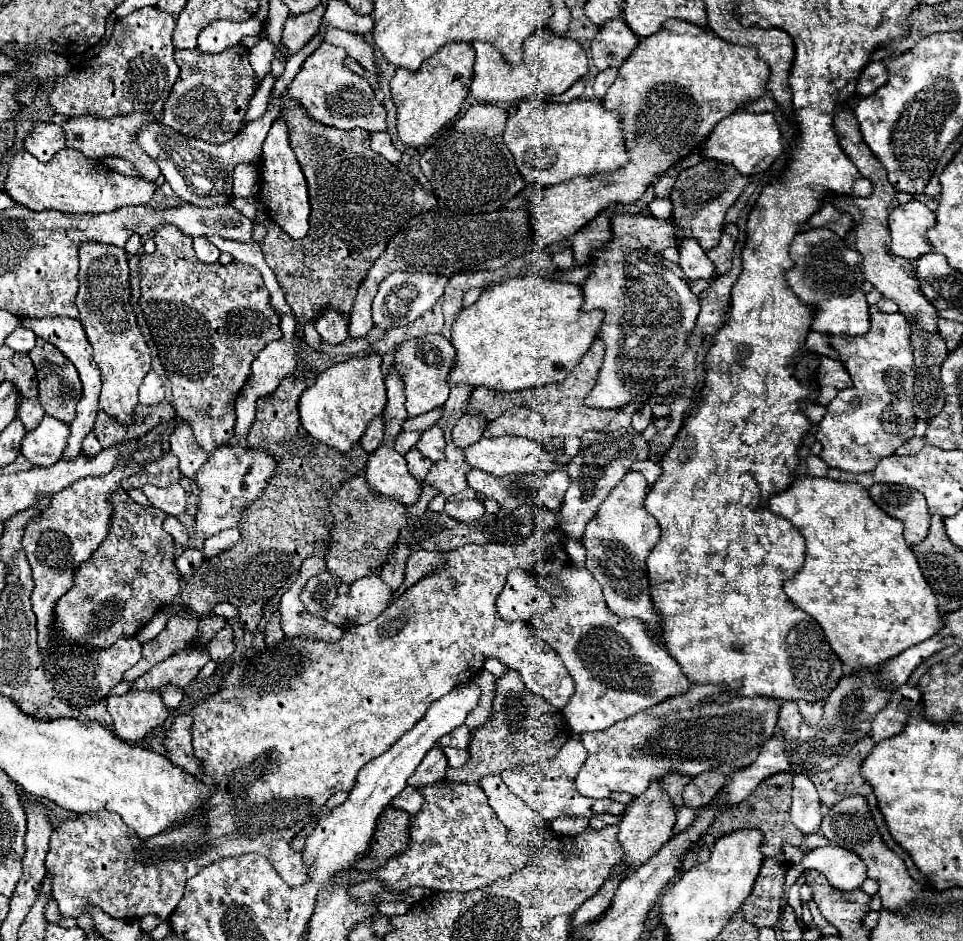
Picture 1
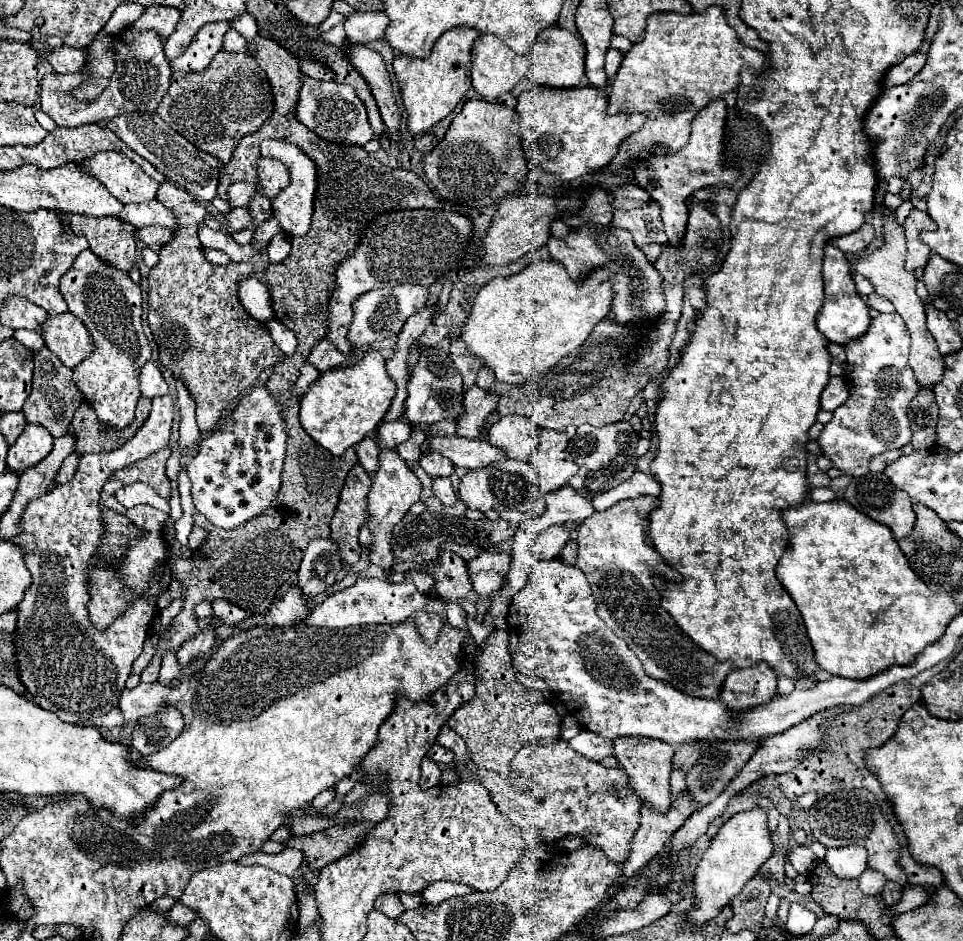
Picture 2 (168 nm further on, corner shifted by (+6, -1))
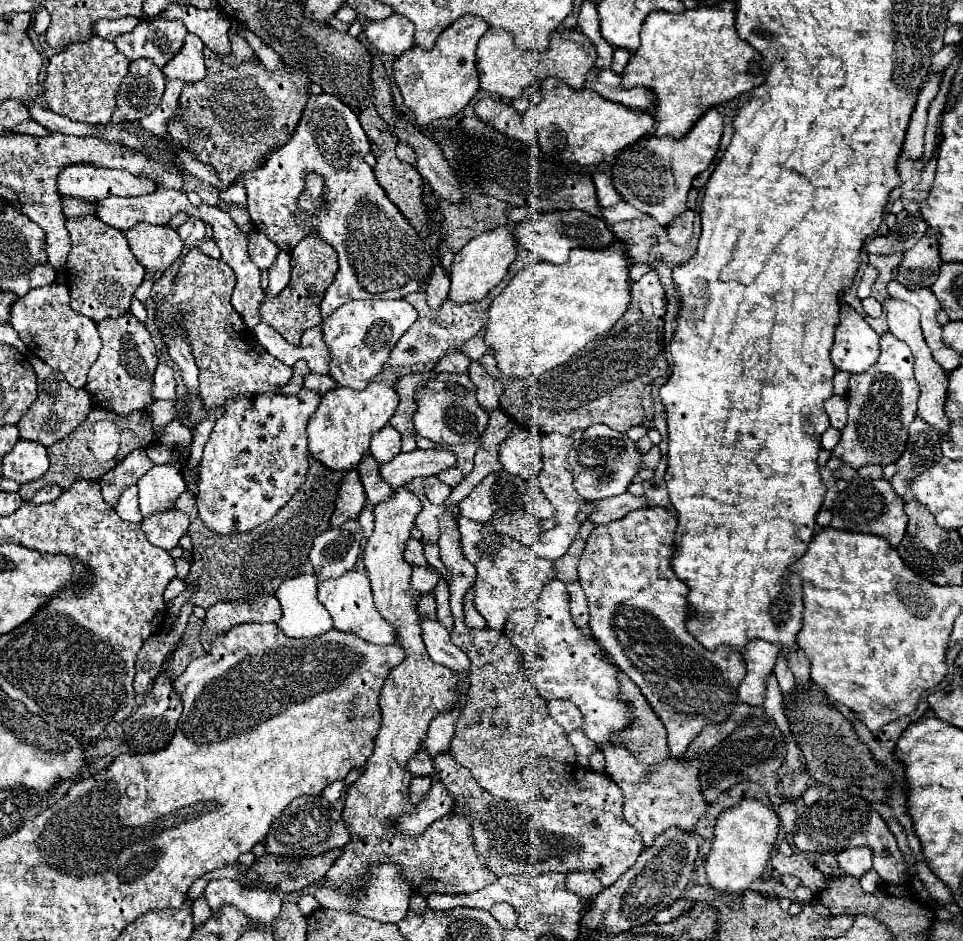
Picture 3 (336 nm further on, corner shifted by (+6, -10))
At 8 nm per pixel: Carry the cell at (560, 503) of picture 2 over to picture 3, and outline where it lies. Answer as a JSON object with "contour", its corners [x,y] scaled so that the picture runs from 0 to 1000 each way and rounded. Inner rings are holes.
{"contour":[[[649,523],[645,527],[630,529],[630,531],[624,531],[624,533],[614,533],[614,536],[618,536],[618,544],[610,553],[616,553],[618,557],[632,557],[632,555],[645,553],[653,544],[674,538],[672,529],[661,529],[653,523]]]}

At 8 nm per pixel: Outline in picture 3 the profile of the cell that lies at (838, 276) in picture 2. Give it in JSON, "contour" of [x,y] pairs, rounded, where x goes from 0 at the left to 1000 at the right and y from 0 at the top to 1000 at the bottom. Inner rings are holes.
{"contour":[[[880,323],[873,325],[873,342],[867,351],[863,383],[869,393],[892,397],[911,385],[913,357],[911,353]]]}

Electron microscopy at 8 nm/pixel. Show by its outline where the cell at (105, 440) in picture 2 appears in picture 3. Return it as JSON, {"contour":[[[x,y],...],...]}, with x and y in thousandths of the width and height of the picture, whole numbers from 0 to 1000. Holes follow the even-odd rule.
{"contour":[[[97,434],[92,442],[88,444],[88,448],[84,448],[84,453],[80,453],[80,457],[72,461],[72,465],[65,465],[63,470],[57,470],[55,474],[49,476],[51,489],[53,489],[51,499],[43,508],[30,514],[24,514],[20,525],[26,533],[30,533],[36,527],[36,523],[47,516],[59,514],[61,519],[70,521],[80,510],[101,510],[109,502],[113,502],[117,495],[128,491],[132,482],[136,482],[138,478],[153,476],[157,468],[159,468],[159,451],[157,451],[155,438],[142,436],[142,438],[136,438],[134,442],[121,442],[113,436]]]}

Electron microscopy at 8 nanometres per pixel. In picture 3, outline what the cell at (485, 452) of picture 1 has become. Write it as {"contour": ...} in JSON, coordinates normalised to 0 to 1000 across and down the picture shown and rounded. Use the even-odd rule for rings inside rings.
{"contour":[[[429,478],[423,482],[412,482],[406,491],[394,495],[396,508],[406,516],[414,519],[421,516],[431,506],[448,506],[456,504],[458,499],[472,495],[475,489],[466,478]]]}

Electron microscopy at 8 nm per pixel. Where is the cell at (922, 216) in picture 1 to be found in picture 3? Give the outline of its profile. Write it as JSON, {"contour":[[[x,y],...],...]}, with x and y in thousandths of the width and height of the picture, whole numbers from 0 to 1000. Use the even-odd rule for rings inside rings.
{"contour":[[[965,244],[946,266],[940,268],[931,300],[938,302],[944,308],[954,308],[954,306],[965,306],[973,298],[975,283],[979,281],[975,272],[975,247]]]}

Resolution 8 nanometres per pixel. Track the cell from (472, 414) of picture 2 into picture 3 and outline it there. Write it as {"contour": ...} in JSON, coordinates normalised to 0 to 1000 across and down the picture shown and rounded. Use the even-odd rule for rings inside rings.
{"contour":[[[489,385],[487,389],[487,400],[491,404],[491,408],[495,410],[495,427],[504,434],[504,436],[514,436],[518,431],[518,423],[522,419],[522,408],[512,402],[502,389],[499,385]]]}

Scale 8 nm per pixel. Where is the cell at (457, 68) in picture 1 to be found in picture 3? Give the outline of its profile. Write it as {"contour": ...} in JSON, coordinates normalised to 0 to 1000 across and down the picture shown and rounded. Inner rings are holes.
{"contour":[[[487,17],[477,19],[464,28],[448,53],[437,53],[435,49],[425,51],[408,68],[408,81],[416,96],[418,108],[431,119],[433,130],[445,132],[456,125],[466,125],[479,119],[489,104],[497,98],[497,77],[493,70],[493,53],[497,40],[508,32],[502,19]]]}

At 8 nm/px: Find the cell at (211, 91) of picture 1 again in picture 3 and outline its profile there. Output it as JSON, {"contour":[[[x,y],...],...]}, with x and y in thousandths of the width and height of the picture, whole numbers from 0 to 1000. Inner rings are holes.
{"contour":[[[221,57],[215,60],[215,81],[205,89],[192,89],[186,104],[186,123],[175,130],[180,151],[198,159],[200,166],[225,179],[232,193],[242,193],[250,183],[269,179],[277,166],[296,155],[323,102],[319,79],[296,68],[292,74],[277,74],[269,64],[236,70]]]}

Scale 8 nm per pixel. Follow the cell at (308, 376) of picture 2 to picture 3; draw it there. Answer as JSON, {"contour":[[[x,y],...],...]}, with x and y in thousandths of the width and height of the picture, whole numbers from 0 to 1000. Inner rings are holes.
{"contour":[[[323,414],[310,419],[267,419],[236,429],[211,480],[205,540],[211,555],[227,567],[256,565],[277,555],[315,516],[321,499],[317,453],[333,421]]]}

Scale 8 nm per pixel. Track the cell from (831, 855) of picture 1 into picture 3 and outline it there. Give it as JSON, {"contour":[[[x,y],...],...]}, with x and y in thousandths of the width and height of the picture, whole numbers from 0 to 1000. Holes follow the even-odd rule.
{"contour":[[[898,899],[896,901],[884,901],[884,903],[869,908],[871,920],[877,925],[877,929],[888,931],[888,933],[894,933],[904,922],[904,914],[907,914],[907,905]]]}

